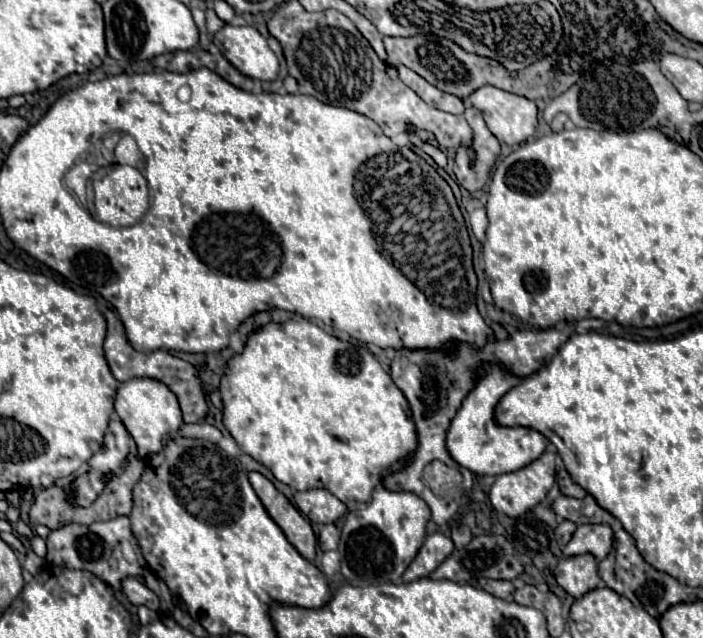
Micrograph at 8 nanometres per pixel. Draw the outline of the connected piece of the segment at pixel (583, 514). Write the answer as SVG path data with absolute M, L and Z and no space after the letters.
M560 495L560 497L554 499L552 509L554 509L554 513L558 517L574 521L576 525L582 525L582 523L606 523L606 525L610 525L614 529L620 525L618 519L612 517L606 509L602 509L592 495L586 495L584 499L574 499L574 497Z

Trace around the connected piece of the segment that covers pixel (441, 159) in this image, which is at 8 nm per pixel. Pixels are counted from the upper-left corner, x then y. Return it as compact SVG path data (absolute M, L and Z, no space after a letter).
M424 143L422 148L429 156L432 157L439 167L445 168L447 166L448 161L446 155L437 147L432 146L429 143Z

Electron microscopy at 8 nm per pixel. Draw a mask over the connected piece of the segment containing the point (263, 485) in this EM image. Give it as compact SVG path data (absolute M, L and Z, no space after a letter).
M250 471L248 479L250 479L256 495L264 503L266 511L270 513L270 517L284 531L286 539L298 549L298 553L302 557L314 561L314 555L316 555L316 535L314 535L312 527L310 527L310 521L304 519L304 515L262 473Z

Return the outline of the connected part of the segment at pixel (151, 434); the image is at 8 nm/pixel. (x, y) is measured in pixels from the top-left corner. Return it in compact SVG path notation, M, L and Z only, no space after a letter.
M132 379L122 383L114 399L114 409L120 415L128 433L134 437L138 455L142 459L148 459L160 453L164 445L178 435L182 425L182 411L180 411L178 399L174 397L174 393L170 393L170 389L166 389L166 385L154 379Z

